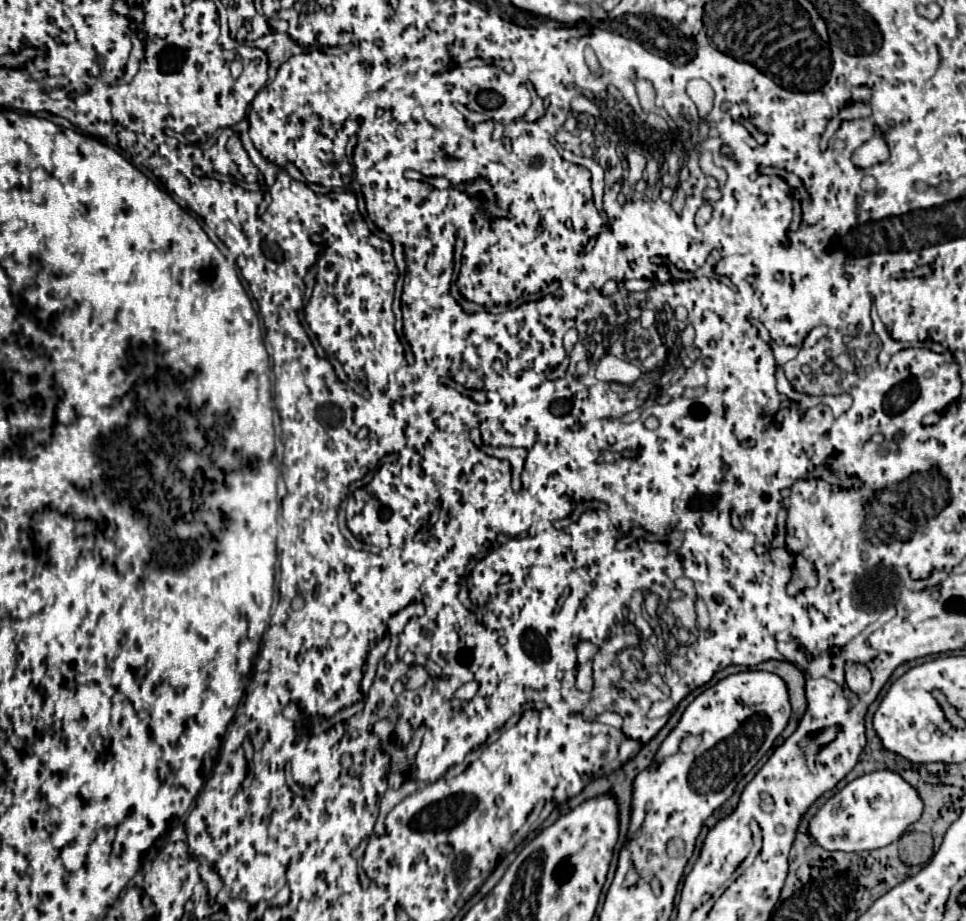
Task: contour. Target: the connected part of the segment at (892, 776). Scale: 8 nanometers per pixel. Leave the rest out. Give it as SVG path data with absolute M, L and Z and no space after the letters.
M874 771L850 781L821 807L808 823L810 837L826 851L870 851L890 845L918 821L922 801L918 793L892 771Z

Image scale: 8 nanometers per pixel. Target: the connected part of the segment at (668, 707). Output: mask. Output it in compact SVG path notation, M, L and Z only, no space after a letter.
M670 699L668 701L659 701L652 705L647 714L647 717L654 719L663 716L670 716L674 709L675 705Z

